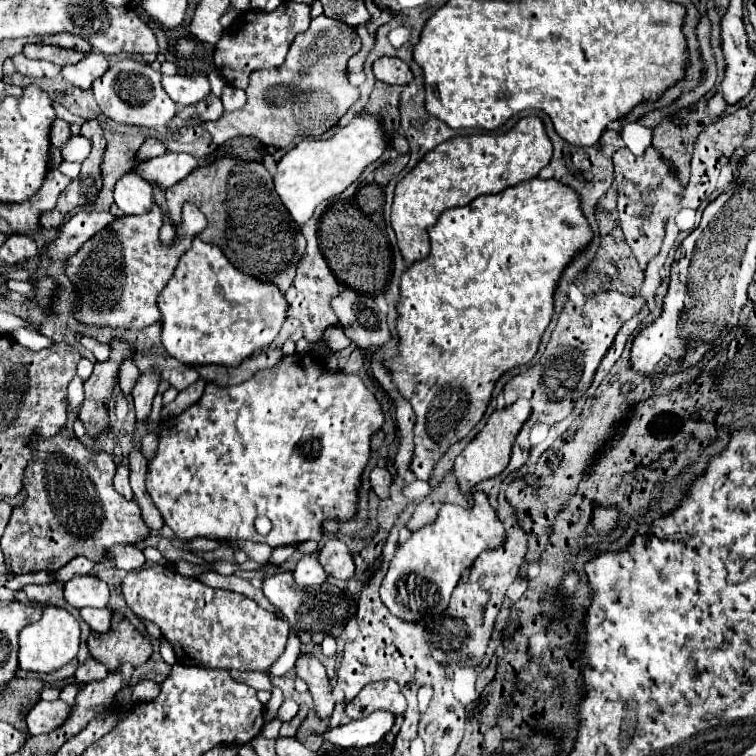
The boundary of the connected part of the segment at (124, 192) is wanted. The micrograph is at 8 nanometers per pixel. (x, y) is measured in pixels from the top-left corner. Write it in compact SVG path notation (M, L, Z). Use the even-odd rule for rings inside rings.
M127 173L115 185L115 203L125 215L143 215L151 209L153 187L139 175Z

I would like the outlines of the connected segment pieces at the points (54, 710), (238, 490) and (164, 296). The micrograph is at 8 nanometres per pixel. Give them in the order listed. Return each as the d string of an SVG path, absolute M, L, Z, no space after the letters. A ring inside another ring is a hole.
M61 699L57 701L39 701L33 705L33 709L27 713L27 727L29 735L41 735L57 729L69 715L71 707L63 703Z
M295 353L295 355L283 357L275 367L265 369L265 371L257 373L253 379L243 381L239 385L219 387L215 383L207 383L203 397L195 405L185 409L181 415L167 417L165 421L161 421L159 447L157 447L155 457L149 461L147 477L145 477L147 493L151 495L153 503L161 511L161 515L165 517L165 525L169 525L173 529L173 533L183 541L207 537L207 539L231 539L231 541L261 541L261 543L267 543L271 547L297 545L297 543L303 543L309 539L319 541L323 537L323 531L321 531L323 521L337 519L337 517L339 517L339 521L347 521L347 519L355 517L355 513L357 513L357 487L361 481L361 473L367 465L369 453L371 453L369 437L381 425L383 425L381 405L377 403L375 395L363 385L363 381L357 375L345 375L341 371L327 373L319 365L319 361L315 357L311 357L309 353ZM257 515L265 515L271 519L273 529L267 535L259 535L255 531L253 523L255 523Z
M195 237L191 249L181 255L173 279L157 297L157 305L161 311L163 345L173 359L189 365L215 363L227 367L237 367L245 357L269 345L279 335L289 307L283 291L271 281L259 281L257 277L235 269L217 245L203 242L199 237Z

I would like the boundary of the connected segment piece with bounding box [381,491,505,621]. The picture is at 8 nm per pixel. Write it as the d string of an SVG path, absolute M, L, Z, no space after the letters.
M475 491L471 507L443 505L443 509L439 509L439 517L431 525L413 531L411 537L397 547L381 585L383 603L395 617L405 621L419 621L441 613L449 603L461 571L469 569L481 551L499 547L503 539L503 523L497 519L485 493Z

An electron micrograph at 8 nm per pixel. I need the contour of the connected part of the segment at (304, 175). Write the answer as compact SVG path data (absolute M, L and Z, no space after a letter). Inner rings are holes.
M357 115L351 125L341 127L333 137L301 139L293 149L289 149L277 163L277 173L273 177L275 191L293 221L297 225L305 225L319 203L343 193L369 163L381 157L383 151L385 139L379 129L379 117Z

